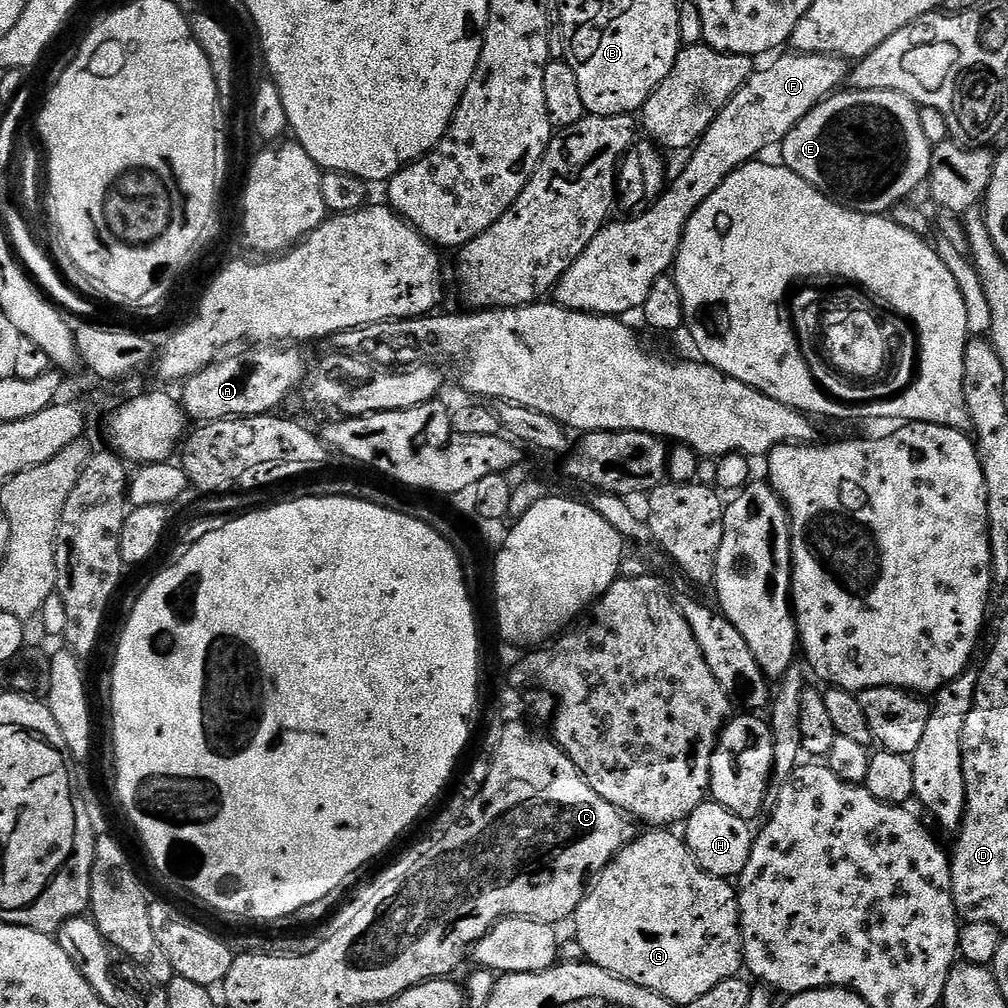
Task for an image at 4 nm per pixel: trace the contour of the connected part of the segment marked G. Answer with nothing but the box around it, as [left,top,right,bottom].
[574,830,744,1006]

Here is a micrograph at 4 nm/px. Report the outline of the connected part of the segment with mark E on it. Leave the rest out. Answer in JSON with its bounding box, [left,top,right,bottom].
[782,90,932,216]

